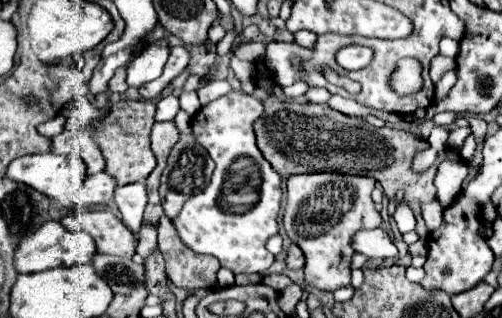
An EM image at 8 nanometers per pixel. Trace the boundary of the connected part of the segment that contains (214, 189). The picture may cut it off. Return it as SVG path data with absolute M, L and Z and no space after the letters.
M232 90L218 100L204 104L190 122L194 138L208 150L216 170L212 184L184 204L174 226L186 246L194 252L216 256L220 264L230 268L234 274L260 274L274 262L274 256L266 250L266 240L278 232L276 216L280 212L282 180L256 146L254 122L263 111L260 100Z

